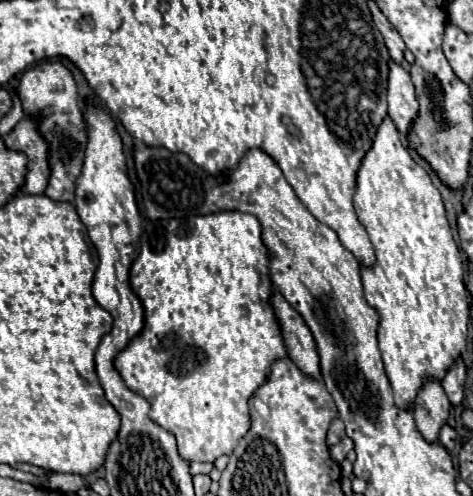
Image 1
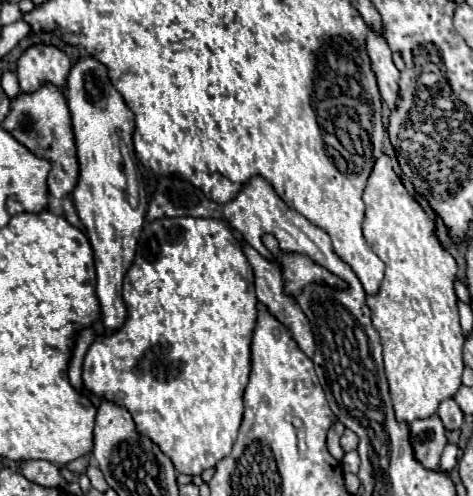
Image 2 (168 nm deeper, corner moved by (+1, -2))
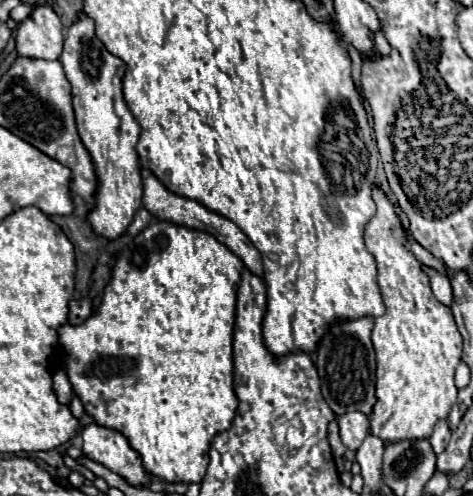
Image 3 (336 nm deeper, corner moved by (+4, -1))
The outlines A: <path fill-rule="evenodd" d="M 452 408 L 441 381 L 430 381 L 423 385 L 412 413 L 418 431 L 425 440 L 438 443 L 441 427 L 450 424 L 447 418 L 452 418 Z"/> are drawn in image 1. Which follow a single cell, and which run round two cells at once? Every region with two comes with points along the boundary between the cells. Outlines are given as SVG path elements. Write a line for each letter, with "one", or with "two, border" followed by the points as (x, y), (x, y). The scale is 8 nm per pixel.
A: one

